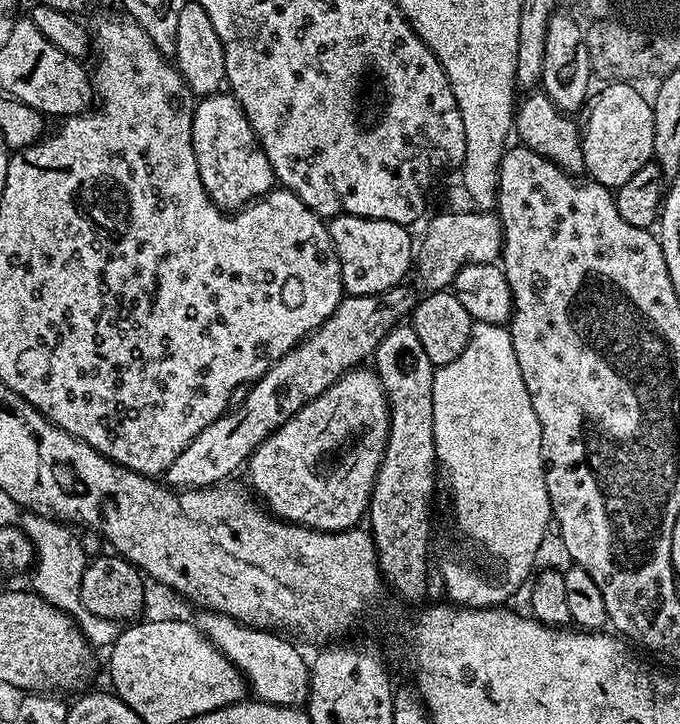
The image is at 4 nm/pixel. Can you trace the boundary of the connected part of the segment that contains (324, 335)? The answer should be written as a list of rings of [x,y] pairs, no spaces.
[[[396,285],[378,296],[345,295],[334,314],[322,326],[304,337],[249,387],[239,407],[225,411],[214,423],[199,432],[164,473],[165,481],[178,490],[215,487],[227,481],[231,472],[238,467],[241,469],[255,448],[271,432],[283,426],[302,405],[324,393],[347,371],[367,361],[364,359],[375,355],[385,334],[407,319],[415,307],[415,297],[408,296],[405,286]]]

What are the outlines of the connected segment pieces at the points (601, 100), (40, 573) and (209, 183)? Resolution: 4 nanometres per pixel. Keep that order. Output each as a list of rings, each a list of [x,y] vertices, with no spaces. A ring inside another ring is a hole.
[[[615,82],[609,88],[604,88],[600,93],[595,96],[591,101],[590,107],[587,109],[588,121],[582,124],[582,143],[584,145],[584,172],[587,173],[595,183],[601,184],[603,188],[615,190],[623,186],[626,182],[630,182],[630,178],[634,178],[634,174],[638,174],[638,170],[642,170],[653,159],[652,151],[654,150],[654,114],[652,113],[652,105],[649,97],[644,97],[638,89],[635,88],[636,84],[632,82]]]
[[[23,511],[18,520],[18,526],[28,536],[34,551],[34,567],[32,570],[32,590],[37,596],[43,597],[55,608],[62,609],[72,616],[73,620],[80,625],[80,631],[88,638],[93,647],[111,647],[113,641],[120,633],[120,626],[117,621],[98,618],[91,615],[81,605],[81,584],[82,576],[85,574],[85,566],[88,561],[83,546],[72,534],[73,529],[61,521],[52,520],[48,516],[38,515],[36,512]]]
[[[231,94],[208,96],[197,103],[192,115],[192,149],[198,162],[198,178],[202,178],[202,186],[217,208],[235,214],[273,191],[270,162]]]

